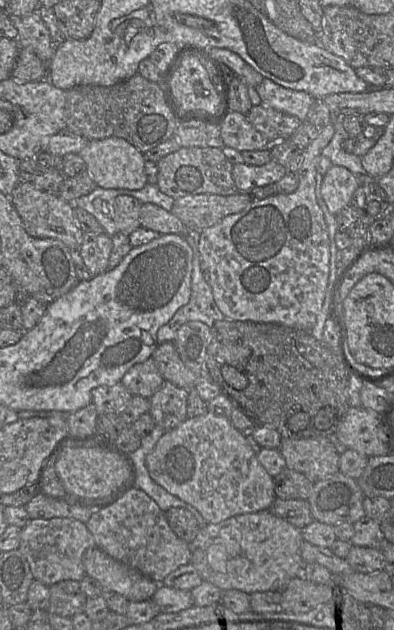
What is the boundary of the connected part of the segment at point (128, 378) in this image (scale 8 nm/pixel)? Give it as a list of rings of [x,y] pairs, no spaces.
[[[150,357],[132,366],[120,381],[133,396],[150,398],[164,383],[154,360]]]

